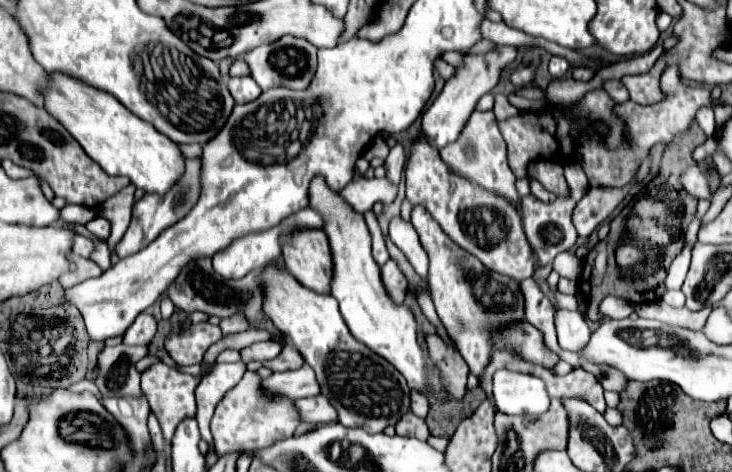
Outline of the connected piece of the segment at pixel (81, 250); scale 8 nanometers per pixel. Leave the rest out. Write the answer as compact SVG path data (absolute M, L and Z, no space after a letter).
M76 236L76 240L74 240L74 254L88 258L92 252L94 252L94 242L84 238L84 236Z

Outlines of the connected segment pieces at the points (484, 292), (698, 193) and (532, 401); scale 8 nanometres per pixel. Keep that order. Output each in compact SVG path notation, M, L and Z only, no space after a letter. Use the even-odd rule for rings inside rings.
M424 206L412 208L412 224L420 236L424 250L428 252L428 286L436 312L446 326L446 332L456 342L462 358L470 366L470 372L480 376L490 356L490 330L524 318L524 298L520 284L508 276L492 272L480 264L472 254L464 252L448 234L436 224Z
M692 166L682 174L682 188L688 190L688 194L696 196L698 200L702 200L702 198L712 200L712 192L708 188L708 182L704 182L704 176L698 170L698 166Z
M496 370L492 376L492 390L496 394L496 408L506 414L538 416L544 414L550 404L544 382L532 374Z

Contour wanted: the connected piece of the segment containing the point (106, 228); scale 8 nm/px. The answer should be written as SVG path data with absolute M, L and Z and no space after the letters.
M94 218L94 220L90 220L90 222L86 224L86 228L88 228L94 236L98 236L98 238L102 238L102 240L106 240L106 238L110 236L110 222L108 222L106 218Z

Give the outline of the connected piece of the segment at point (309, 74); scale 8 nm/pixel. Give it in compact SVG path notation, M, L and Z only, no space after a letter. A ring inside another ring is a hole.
M282 36L280 40L254 48L252 52L244 54L244 60L248 62L252 70L252 78L258 82L262 90L274 88L274 86L286 86L294 90L304 90L310 86L314 72L316 72L316 46L310 44L304 38L294 38L294 36Z

